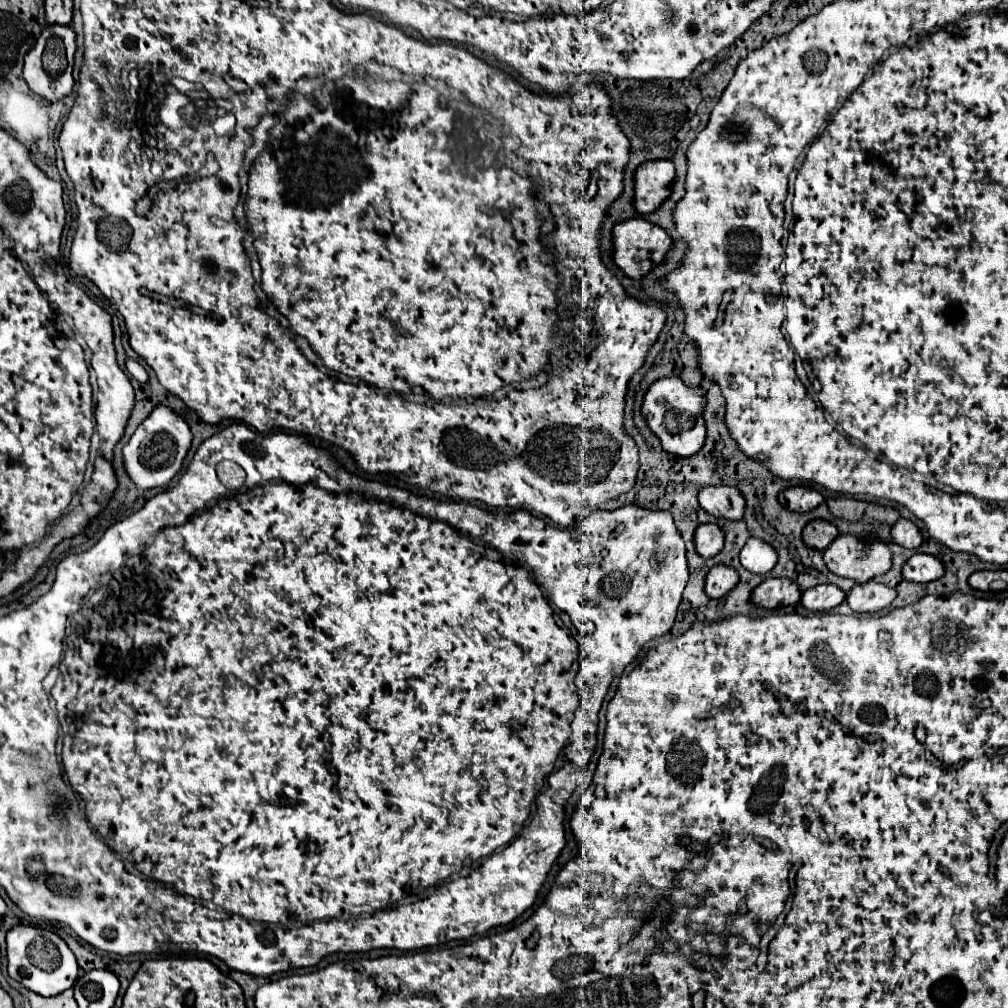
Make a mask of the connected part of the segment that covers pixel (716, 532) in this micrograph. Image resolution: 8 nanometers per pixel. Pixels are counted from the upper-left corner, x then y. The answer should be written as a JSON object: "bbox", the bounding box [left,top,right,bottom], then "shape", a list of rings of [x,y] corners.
{"bbox":[695,523,723,557],"shape":[[[705,523],[695,531],[695,547],[701,557],[715,557],[723,549],[723,531],[715,523]]]}

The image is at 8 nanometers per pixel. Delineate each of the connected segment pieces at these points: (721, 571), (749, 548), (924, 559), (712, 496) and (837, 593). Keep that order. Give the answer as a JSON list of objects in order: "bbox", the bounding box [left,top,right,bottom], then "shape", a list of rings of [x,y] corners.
[{"bbox":[705,565,739,599],"shape":[[[715,565],[707,573],[705,593],[711,599],[715,599],[715,597],[719,599],[719,597],[727,595],[737,583],[739,583],[739,573],[731,565]]]},{"bbox":[739,537,777,575],"shape":[[[749,537],[745,547],[741,549],[739,559],[747,571],[757,573],[757,575],[767,575],[777,563],[777,553],[769,543]]]},{"bbox":[903,553,945,583],"shape":[[[915,553],[905,565],[903,565],[903,577],[907,581],[915,583],[929,583],[939,579],[945,573],[945,567],[941,559],[925,553]]]},{"bbox":[697,485,745,521],"shape":[[[731,485],[701,487],[697,499],[707,513],[719,519],[731,519],[731,521],[743,519],[745,499],[737,487],[731,487]]]},{"bbox":[801,585,845,611],"shape":[[[817,585],[801,595],[801,603],[809,611],[829,611],[845,601],[845,593],[837,585]]]}]

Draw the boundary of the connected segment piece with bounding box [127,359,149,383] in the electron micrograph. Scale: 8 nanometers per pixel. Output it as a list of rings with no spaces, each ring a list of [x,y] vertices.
[[[127,359],[127,371],[129,371],[137,381],[143,381],[143,383],[147,383],[147,381],[149,381],[147,371],[145,371],[137,361],[133,361],[133,359]]]

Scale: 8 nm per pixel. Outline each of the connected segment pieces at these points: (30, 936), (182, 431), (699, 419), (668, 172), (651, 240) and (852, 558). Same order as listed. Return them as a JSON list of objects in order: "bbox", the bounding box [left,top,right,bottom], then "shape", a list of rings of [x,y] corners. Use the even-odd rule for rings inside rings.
[{"bbox":[7,925,77,997],"shape":[[[17,925],[7,933],[7,959],[9,959],[9,975],[25,985],[27,989],[43,995],[53,997],[71,989],[77,981],[77,959],[67,947],[67,943],[53,931],[31,927],[31,925]]]},{"bbox":[123,405,191,491],"shape":[[[157,405],[151,415],[137,427],[129,443],[123,447],[125,469],[139,491],[167,485],[183,467],[183,459],[191,447],[189,425],[167,405]]]},{"bbox":[643,377,707,457],"shape":[[[665,377],[655,381],[643,401],[643,413],[645,417],[649,417],[649,427],[651,431],[659,437],[663,451],[679,455],[679,457],[691,457],[695,453],[701,451],[701,447],[705,445],[705,419],[703,419],[703,411],[705,411],[707,399],[705,399],[705,391],[701,387],[689,387],[685,385],[679,377]]]},{"bbox":[635,159,675,213],"shape":[[[669,159],[643,163],[635,175],[635,209],[653,213],[669,195],[675,179],[675,167]]]},{"bbox":[613,219,673,279],"shape":[[[629,219],[629,221],[621,221],[615,225],[613,229],[613,247],[615,247],[615,253],[613,253],[613,259],[615,263],[623,269],[623,273],[631,279],[643,279],[649,271],[653,271],[657,265],[661,265],[665,261],[665,255],[671,251],[673,239],[669,239],[669,235],[645,221],[645,219]]]},{"bbox":[823,533,891,583],"shape":[[[839,533],[823,551],[823,559],[831,573],[857,583],[871,581],[875,575],[883,575],[891,569],[887,543],[877,537],[859,537],[853,533]]]}]

